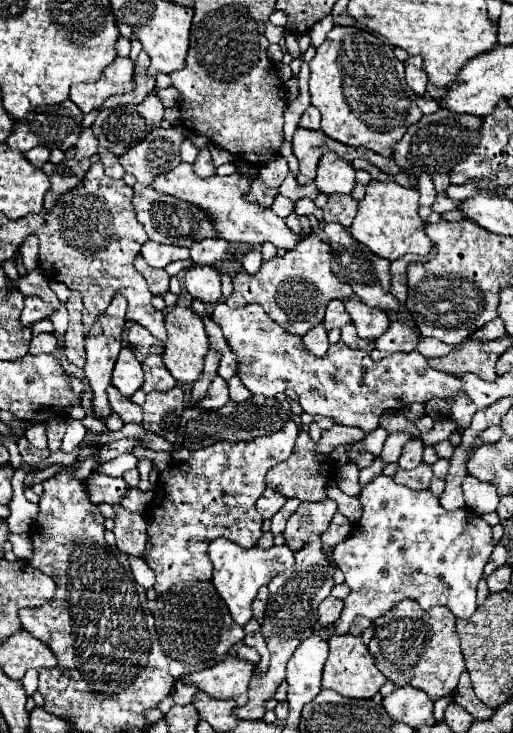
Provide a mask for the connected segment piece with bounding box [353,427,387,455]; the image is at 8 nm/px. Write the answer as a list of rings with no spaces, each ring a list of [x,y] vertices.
[[[379,427],[379,429],[367,433],[367,437],[365,437],[363,441],[355,443],[353,449],[367,449],[367,451],[371,451],[373,455],[379,455],[379,451],[381,451],[385,439],[387,439],[387,431],[385,431],[383,427]]]

